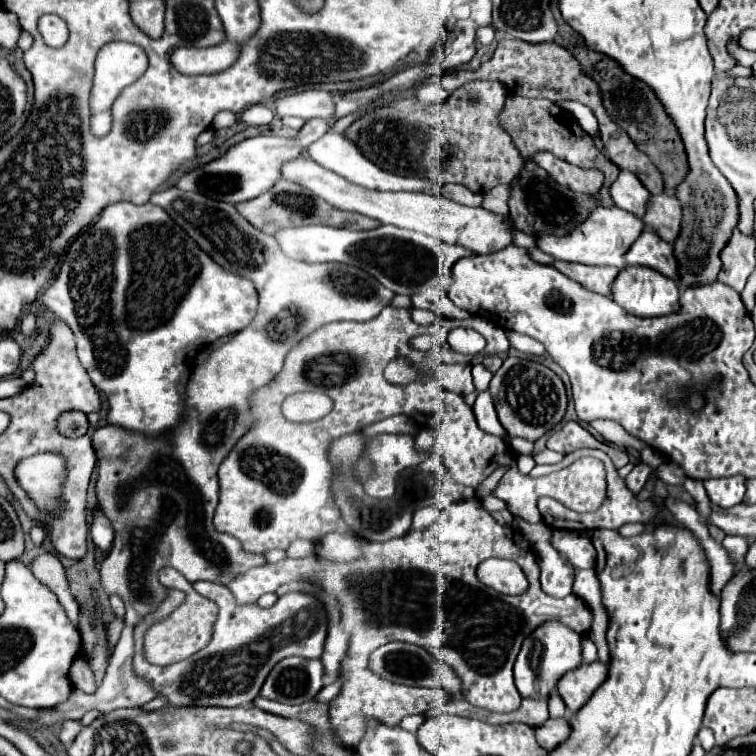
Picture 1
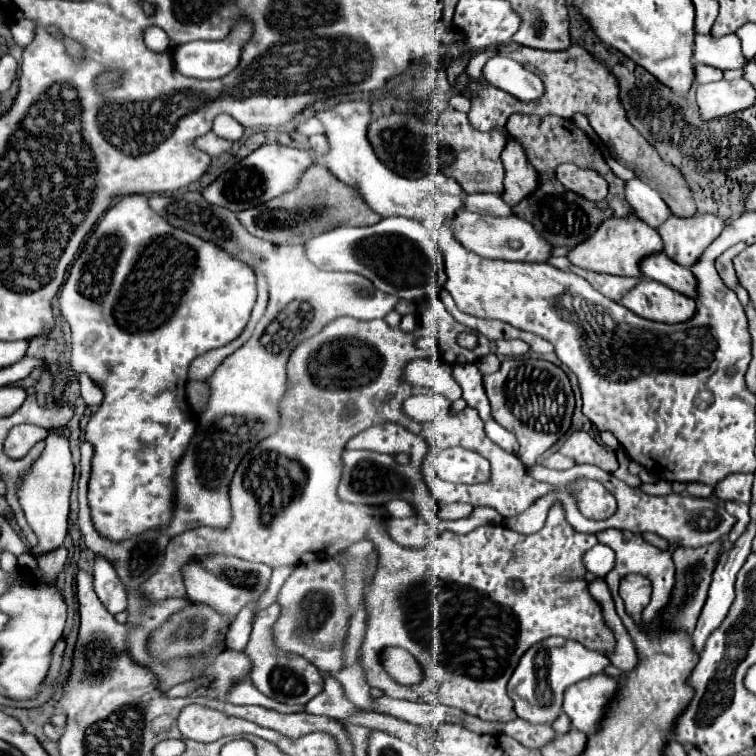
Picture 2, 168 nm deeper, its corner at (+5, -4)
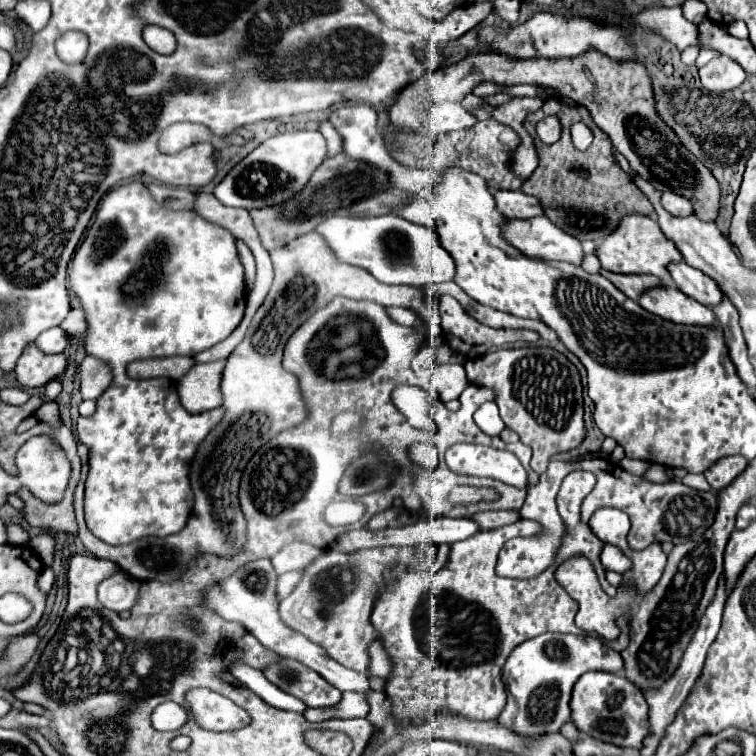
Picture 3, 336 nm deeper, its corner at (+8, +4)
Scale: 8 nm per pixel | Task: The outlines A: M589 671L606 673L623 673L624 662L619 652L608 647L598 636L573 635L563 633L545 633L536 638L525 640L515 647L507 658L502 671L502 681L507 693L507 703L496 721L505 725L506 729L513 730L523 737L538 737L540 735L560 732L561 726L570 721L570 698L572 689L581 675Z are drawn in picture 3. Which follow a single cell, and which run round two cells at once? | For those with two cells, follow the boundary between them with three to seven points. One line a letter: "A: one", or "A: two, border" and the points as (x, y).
A: one

